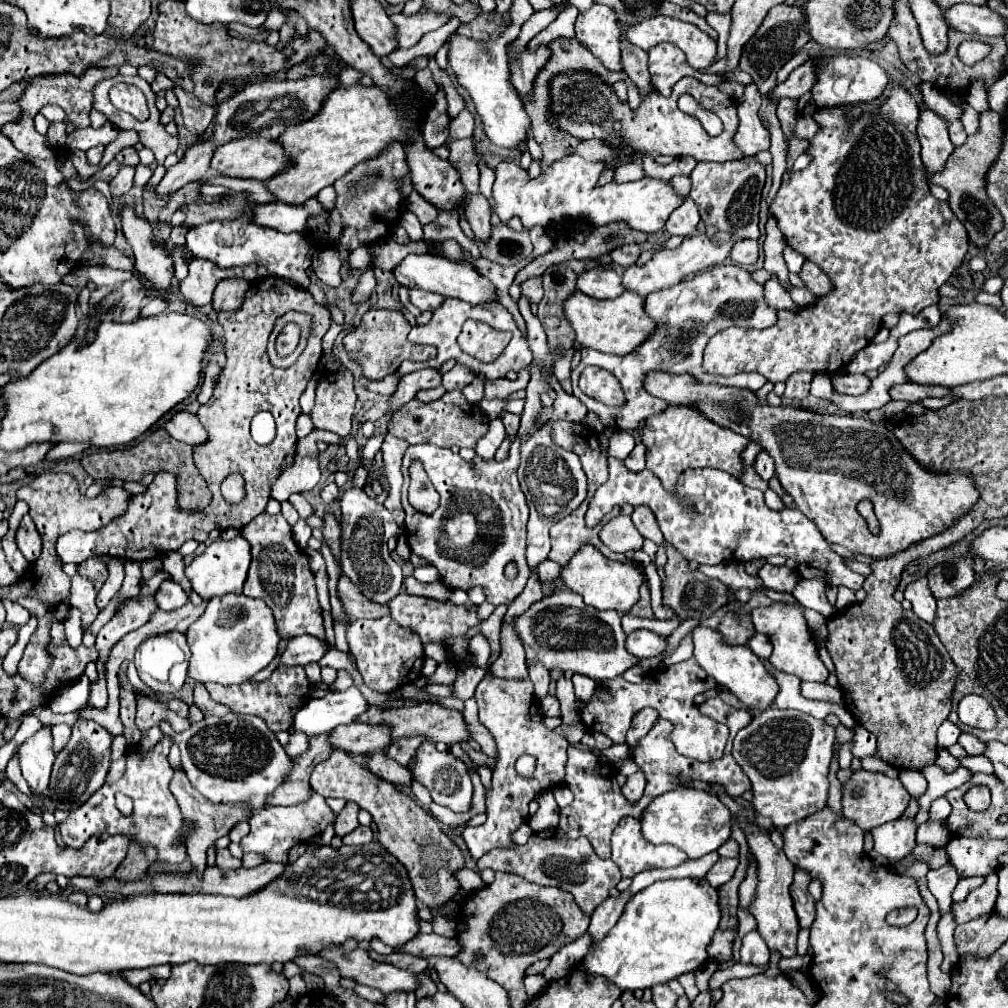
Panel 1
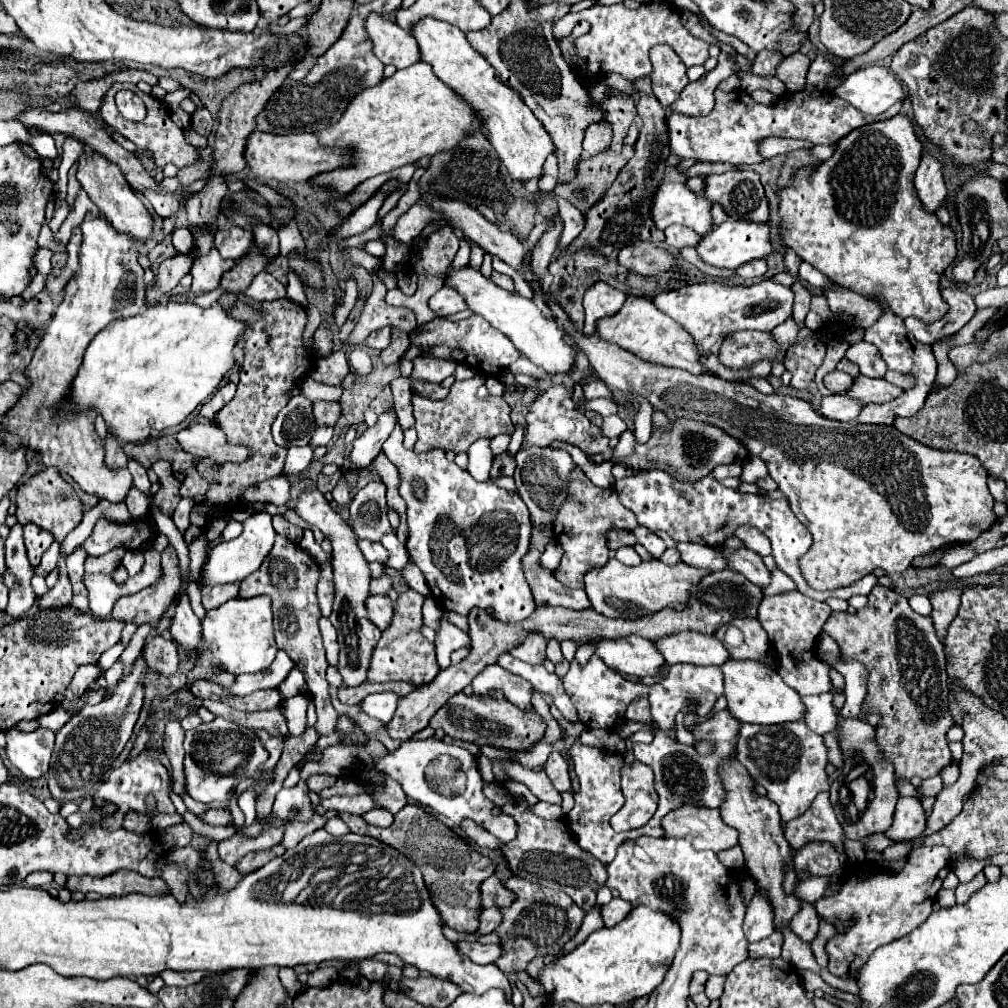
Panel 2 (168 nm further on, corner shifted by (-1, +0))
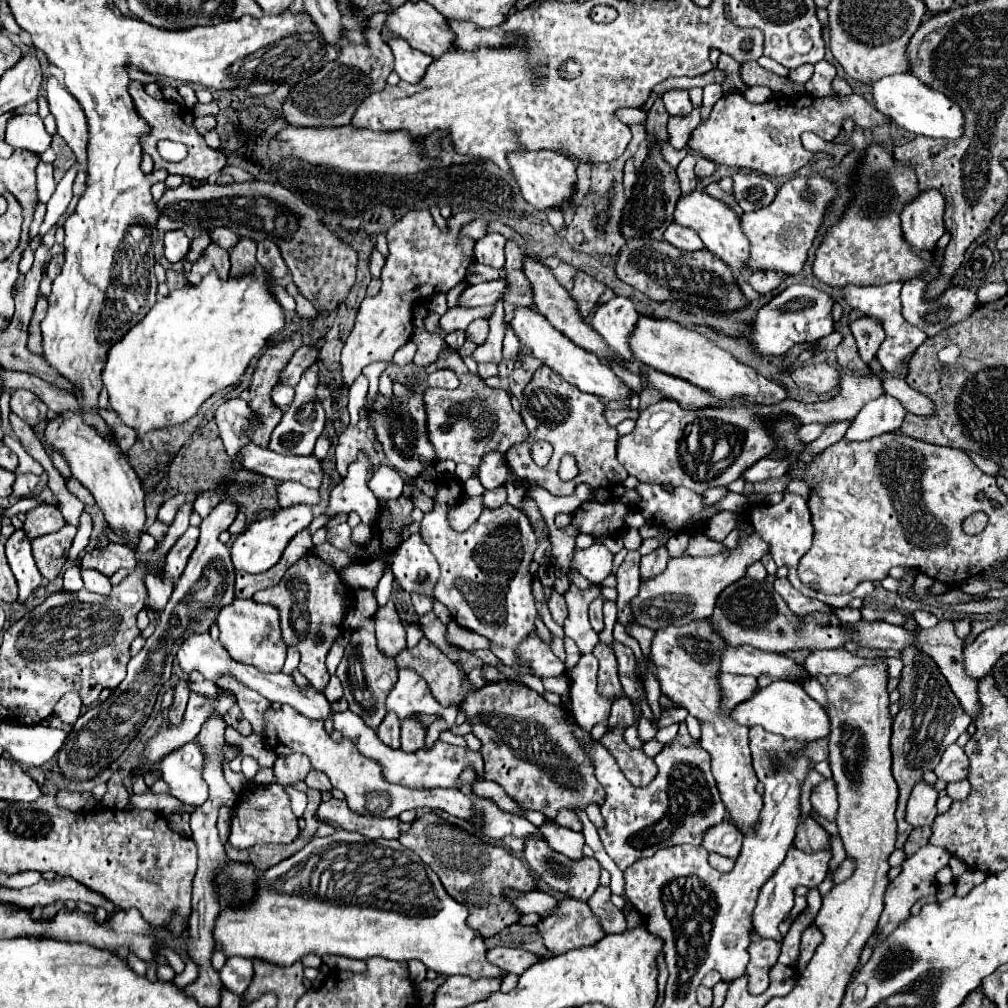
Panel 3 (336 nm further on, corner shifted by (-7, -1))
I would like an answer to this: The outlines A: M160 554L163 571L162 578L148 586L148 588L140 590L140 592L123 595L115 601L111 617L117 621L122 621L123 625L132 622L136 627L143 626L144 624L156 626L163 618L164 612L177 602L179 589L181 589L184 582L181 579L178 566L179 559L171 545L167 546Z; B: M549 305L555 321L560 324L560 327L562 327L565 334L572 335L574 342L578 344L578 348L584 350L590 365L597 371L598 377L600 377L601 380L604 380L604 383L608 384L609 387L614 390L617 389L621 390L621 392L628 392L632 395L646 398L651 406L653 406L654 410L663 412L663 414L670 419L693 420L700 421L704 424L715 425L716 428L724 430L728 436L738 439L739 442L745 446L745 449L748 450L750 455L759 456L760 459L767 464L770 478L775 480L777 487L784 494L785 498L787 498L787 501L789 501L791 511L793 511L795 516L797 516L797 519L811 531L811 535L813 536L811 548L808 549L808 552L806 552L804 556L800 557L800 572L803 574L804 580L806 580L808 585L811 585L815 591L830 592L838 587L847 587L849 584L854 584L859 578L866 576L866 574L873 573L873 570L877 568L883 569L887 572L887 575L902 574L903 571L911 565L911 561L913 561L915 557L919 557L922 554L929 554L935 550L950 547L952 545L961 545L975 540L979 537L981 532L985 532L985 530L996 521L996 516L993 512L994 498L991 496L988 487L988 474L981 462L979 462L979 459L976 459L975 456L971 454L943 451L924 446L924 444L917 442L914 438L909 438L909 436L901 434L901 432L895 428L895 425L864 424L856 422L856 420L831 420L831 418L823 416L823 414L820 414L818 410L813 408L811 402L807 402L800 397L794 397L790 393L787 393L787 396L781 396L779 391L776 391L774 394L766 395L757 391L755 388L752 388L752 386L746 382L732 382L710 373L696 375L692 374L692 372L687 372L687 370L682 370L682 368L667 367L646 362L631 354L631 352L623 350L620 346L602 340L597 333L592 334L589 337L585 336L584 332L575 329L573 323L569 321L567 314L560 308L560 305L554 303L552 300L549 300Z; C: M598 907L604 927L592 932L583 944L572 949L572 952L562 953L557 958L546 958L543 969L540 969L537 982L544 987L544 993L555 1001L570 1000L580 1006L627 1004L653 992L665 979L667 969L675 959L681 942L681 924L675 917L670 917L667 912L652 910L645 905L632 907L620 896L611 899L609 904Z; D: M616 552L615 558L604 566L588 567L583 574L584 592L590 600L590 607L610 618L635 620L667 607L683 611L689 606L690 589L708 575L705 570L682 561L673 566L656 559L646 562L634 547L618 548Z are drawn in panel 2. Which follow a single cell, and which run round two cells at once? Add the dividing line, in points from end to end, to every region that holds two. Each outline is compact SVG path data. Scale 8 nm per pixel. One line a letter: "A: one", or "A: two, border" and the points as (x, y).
A: one
B: one
C: two, border (632, 907), (616, 924), (611, 927), (604, 927)
D: two, border (614, 558), (628, 566), (644, 561)

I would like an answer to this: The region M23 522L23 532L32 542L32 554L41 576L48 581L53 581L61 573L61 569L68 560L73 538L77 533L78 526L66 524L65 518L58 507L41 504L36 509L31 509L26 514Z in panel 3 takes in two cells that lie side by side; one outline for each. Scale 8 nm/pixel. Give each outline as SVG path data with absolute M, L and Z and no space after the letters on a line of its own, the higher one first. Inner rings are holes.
M41 504L36 509L31 509L26 514L23 522L23 532L31 542L35 539L56 533L62 529L65 524L65 518L58 507L48 504Z
M65 524L62 529L35 539L32 542L32 554L41 576L53 581L61 573L61 569L68 560L73 538L78 526Z

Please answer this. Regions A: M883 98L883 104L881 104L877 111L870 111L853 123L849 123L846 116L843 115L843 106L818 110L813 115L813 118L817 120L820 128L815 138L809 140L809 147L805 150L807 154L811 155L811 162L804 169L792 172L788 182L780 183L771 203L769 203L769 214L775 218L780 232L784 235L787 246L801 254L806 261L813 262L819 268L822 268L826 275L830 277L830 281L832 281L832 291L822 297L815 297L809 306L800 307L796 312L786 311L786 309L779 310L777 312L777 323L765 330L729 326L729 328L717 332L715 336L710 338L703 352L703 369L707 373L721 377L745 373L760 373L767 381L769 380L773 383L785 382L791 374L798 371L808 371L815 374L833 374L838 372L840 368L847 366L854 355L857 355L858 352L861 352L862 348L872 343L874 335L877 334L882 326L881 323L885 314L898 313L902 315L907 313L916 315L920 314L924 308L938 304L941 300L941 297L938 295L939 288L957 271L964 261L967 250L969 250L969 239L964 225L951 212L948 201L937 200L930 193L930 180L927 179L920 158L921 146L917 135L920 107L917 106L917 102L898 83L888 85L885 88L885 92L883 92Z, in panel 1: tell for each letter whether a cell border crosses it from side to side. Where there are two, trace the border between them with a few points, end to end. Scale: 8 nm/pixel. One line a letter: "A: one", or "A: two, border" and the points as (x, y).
A: one

